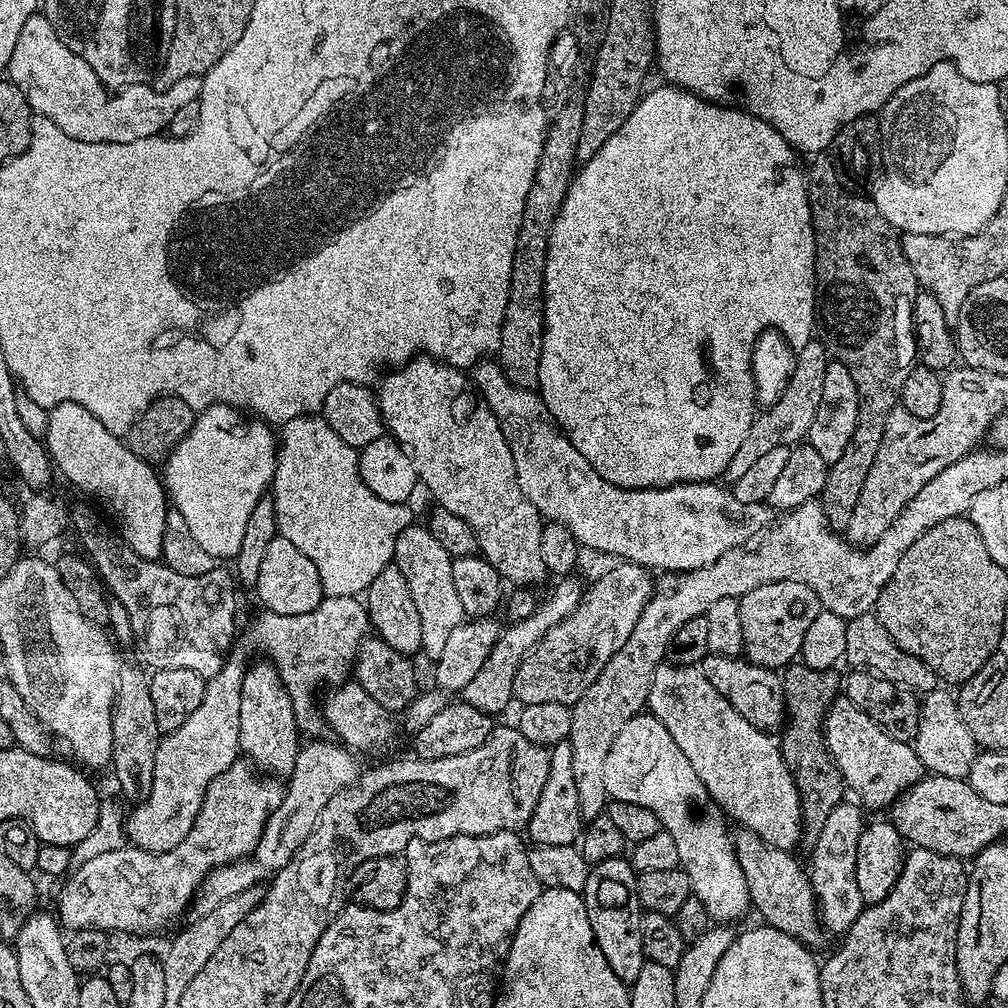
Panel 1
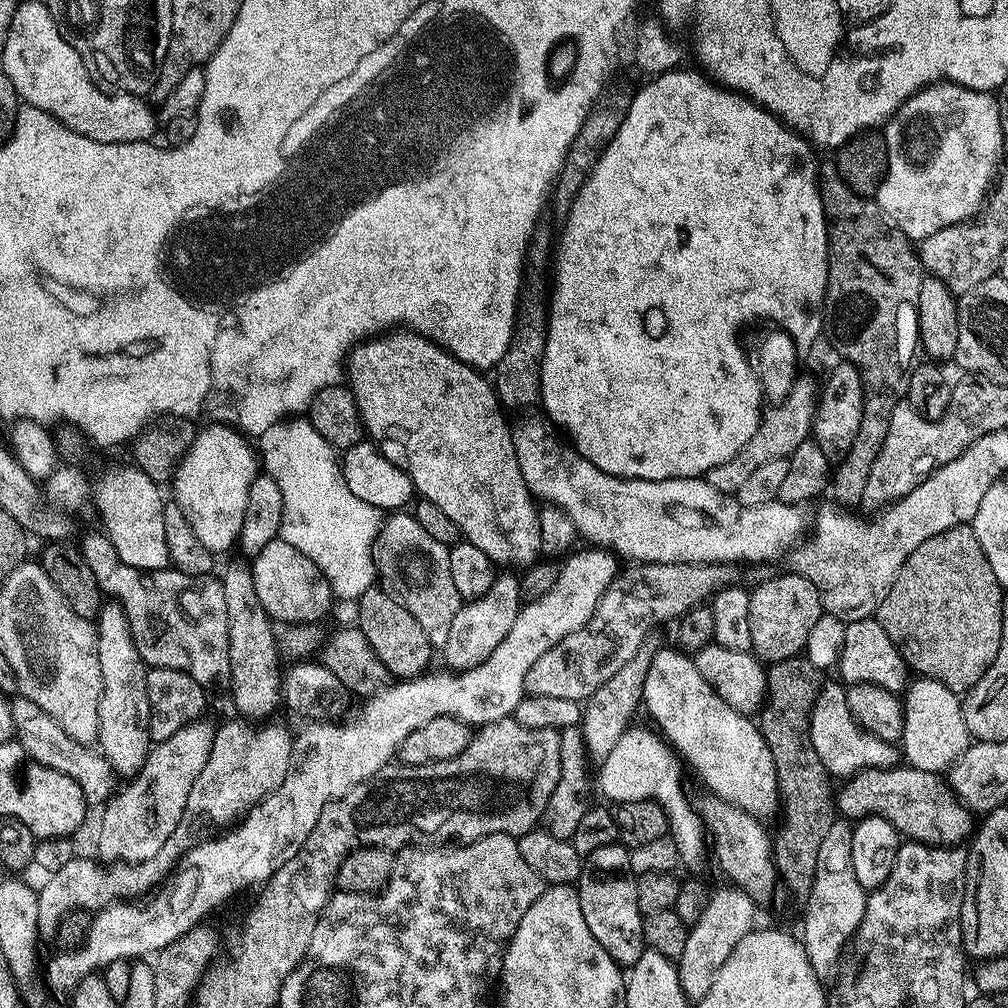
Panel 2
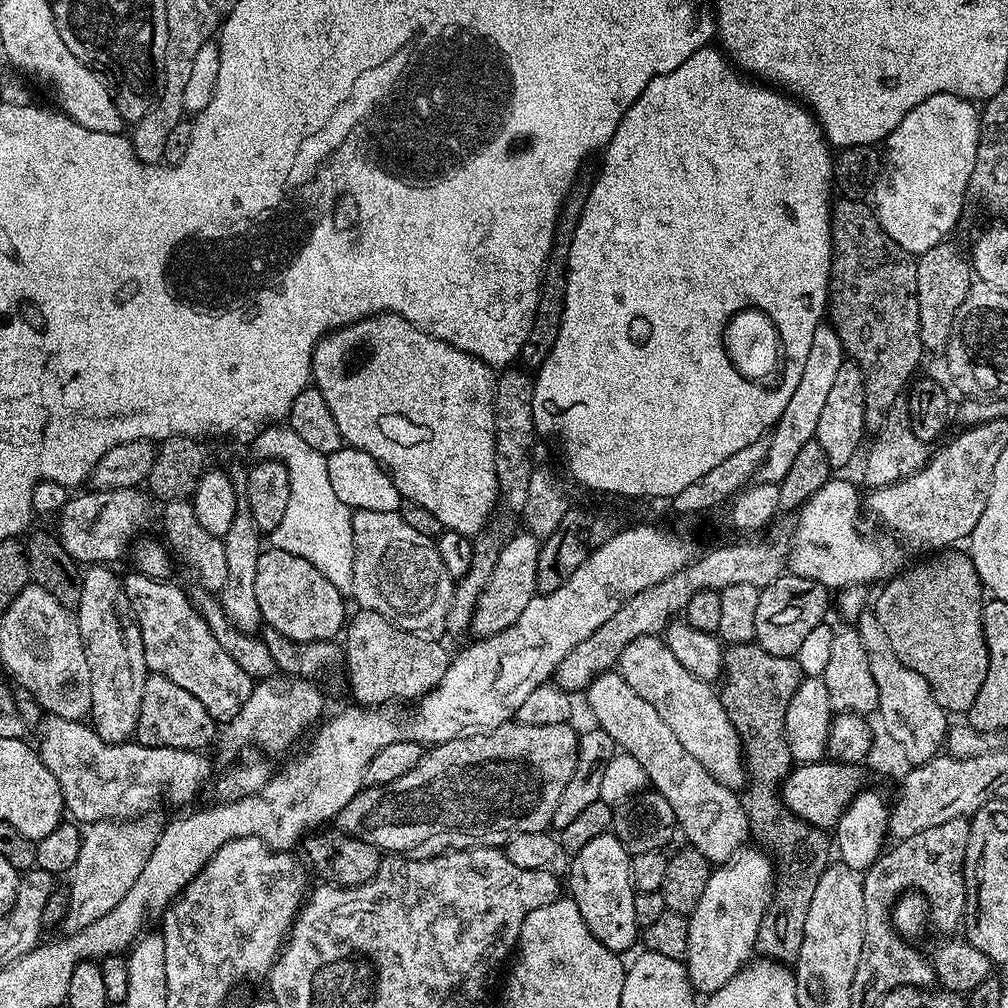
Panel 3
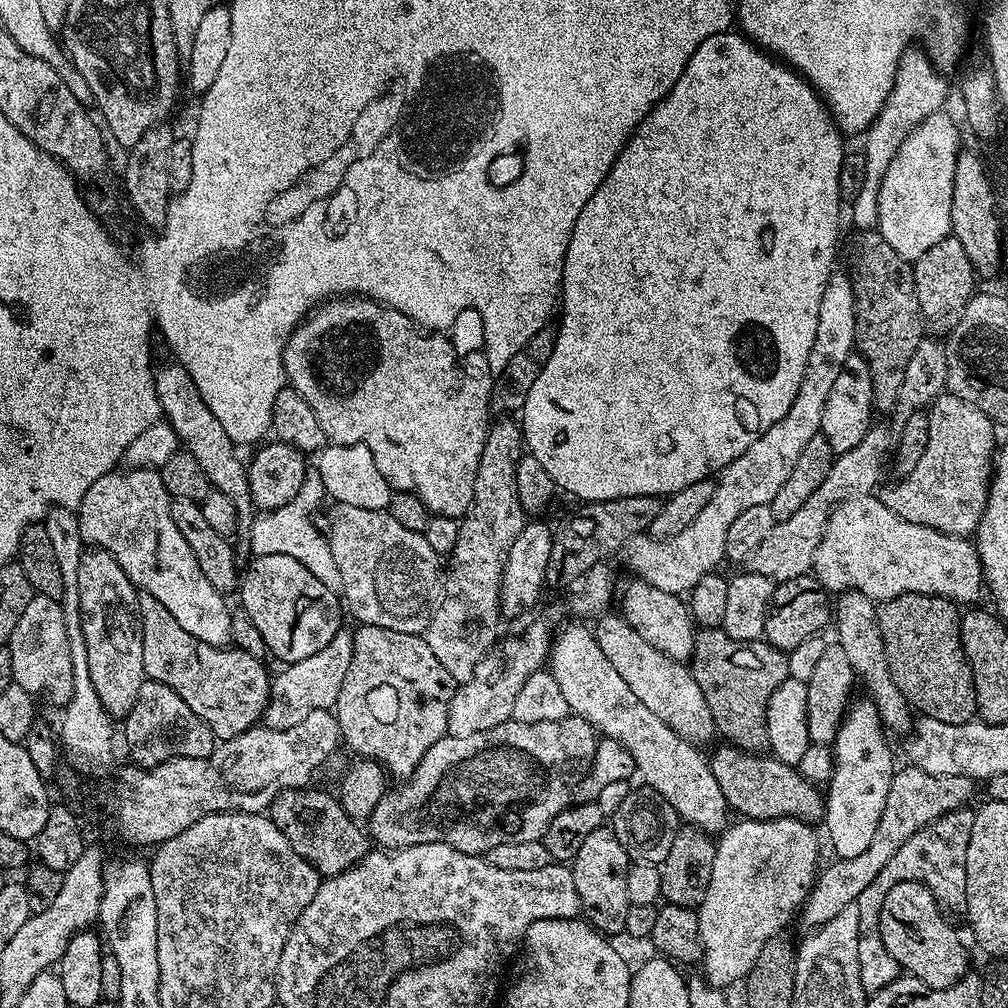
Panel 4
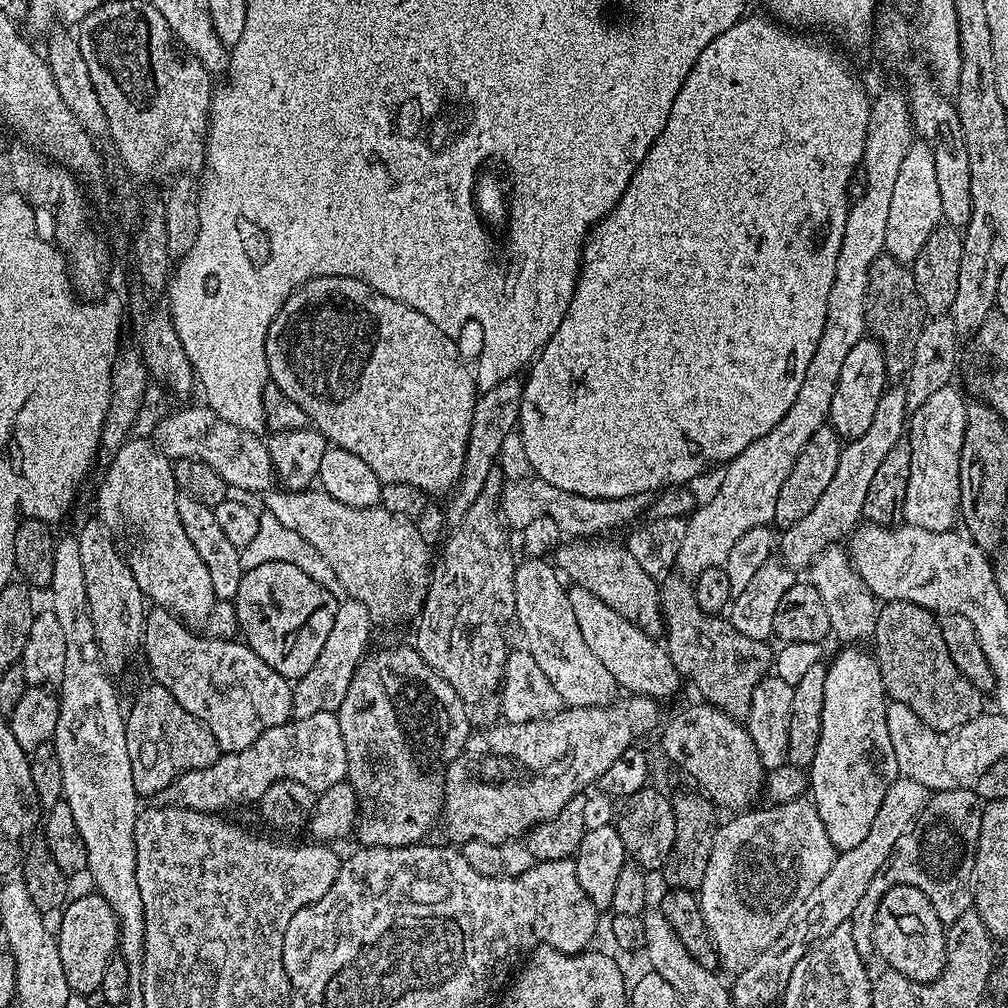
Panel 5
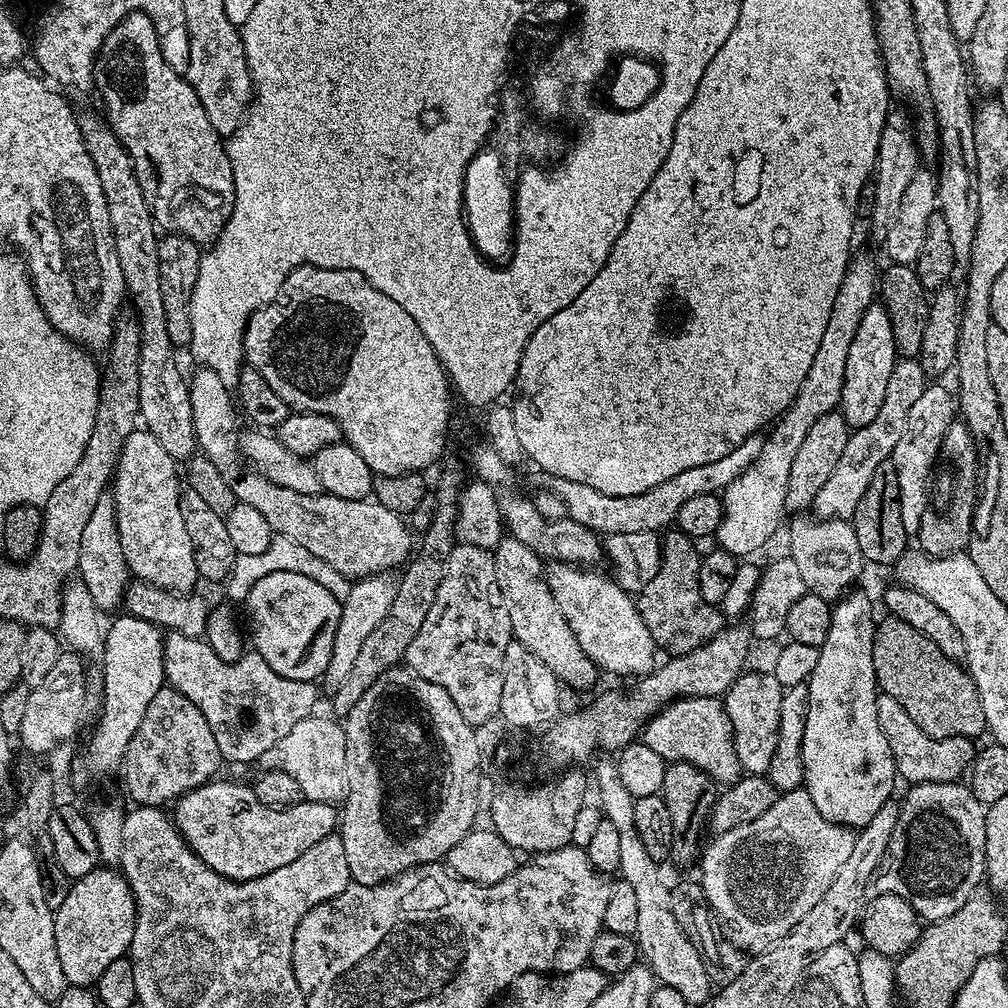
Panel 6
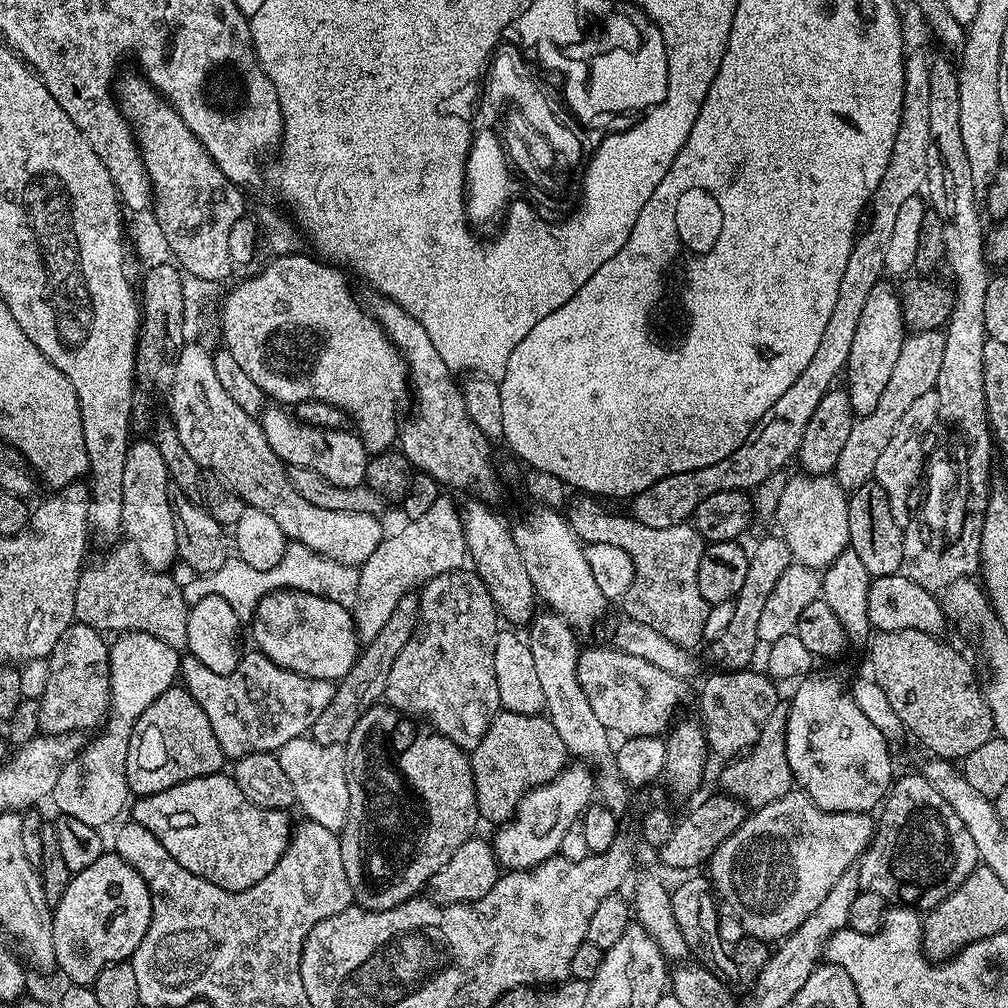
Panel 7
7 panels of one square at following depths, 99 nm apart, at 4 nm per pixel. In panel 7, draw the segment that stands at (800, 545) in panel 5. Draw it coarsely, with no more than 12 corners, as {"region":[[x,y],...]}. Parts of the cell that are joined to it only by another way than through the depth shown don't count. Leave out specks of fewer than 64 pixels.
{"region":[[944,333],[905,339],[870,414],[853,419],[834,475],[845,490],[875,477],[905,414],[935,389]]}

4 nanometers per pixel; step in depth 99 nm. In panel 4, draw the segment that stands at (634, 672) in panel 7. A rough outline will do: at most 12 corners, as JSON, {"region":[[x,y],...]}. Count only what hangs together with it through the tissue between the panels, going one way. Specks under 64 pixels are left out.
{"region":[[771,754],[710,756],[733,813],[823,821],[825,793]]}

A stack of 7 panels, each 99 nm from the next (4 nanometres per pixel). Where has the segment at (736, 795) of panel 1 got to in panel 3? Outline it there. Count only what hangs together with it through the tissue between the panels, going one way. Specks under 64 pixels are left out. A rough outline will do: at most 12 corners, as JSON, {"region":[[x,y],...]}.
{"region":[[659,635],[634,638],[618,671],[714,779],[745,787],[717,689]]}

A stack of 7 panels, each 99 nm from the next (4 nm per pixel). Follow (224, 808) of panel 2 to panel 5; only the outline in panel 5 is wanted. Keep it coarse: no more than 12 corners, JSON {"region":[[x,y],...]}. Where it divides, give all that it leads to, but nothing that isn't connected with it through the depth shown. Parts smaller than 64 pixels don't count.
{"region":[[362,602],[337,603],[318,662],[295,681],[293,717],[336,712],[369,651]]}

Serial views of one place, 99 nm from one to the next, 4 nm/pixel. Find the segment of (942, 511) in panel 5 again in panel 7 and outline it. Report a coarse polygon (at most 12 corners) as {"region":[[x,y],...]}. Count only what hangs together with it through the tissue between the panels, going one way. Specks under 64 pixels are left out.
{"region":[[926,391],[878,458],[874,482],[907,525],[926,465],[924,428],[938,424],[938,394]]}

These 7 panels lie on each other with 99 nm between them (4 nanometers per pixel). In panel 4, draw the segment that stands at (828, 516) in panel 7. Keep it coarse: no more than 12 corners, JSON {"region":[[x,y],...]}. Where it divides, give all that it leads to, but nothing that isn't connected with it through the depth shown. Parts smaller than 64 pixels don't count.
{"region":[[834,600],[834,628],[856,679],[889,733],[914,712],[890,666],[877,605]]}

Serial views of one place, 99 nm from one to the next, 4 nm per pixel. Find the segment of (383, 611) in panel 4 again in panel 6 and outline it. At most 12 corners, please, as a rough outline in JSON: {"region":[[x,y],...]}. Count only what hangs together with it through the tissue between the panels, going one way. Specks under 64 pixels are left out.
{"region":[[255,470],[239,503],[343,576],[399,569],[405,517],[381,504],[286,490]]}

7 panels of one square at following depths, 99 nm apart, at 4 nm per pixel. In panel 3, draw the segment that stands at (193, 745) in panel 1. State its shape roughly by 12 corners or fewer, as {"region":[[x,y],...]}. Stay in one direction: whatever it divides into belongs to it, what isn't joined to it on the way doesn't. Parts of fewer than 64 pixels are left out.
{"region":[[148,815],[83,829],[71,934],[126,898],[162,831]]}

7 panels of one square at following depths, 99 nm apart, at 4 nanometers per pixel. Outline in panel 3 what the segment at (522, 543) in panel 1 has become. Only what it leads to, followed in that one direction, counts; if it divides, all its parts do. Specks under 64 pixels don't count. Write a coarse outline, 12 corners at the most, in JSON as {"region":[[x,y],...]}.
{"region":[[379,312],[320,337],[345,445],[485,531],[496,376]]}

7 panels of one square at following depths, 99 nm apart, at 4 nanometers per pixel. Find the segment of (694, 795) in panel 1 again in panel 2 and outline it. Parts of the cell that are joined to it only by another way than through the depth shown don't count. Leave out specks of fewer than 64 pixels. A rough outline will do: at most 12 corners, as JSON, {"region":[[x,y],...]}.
{"region":[[629,727],[603,757],[598,792],[658,801],[687,862],[706,852],[669,749]]}

